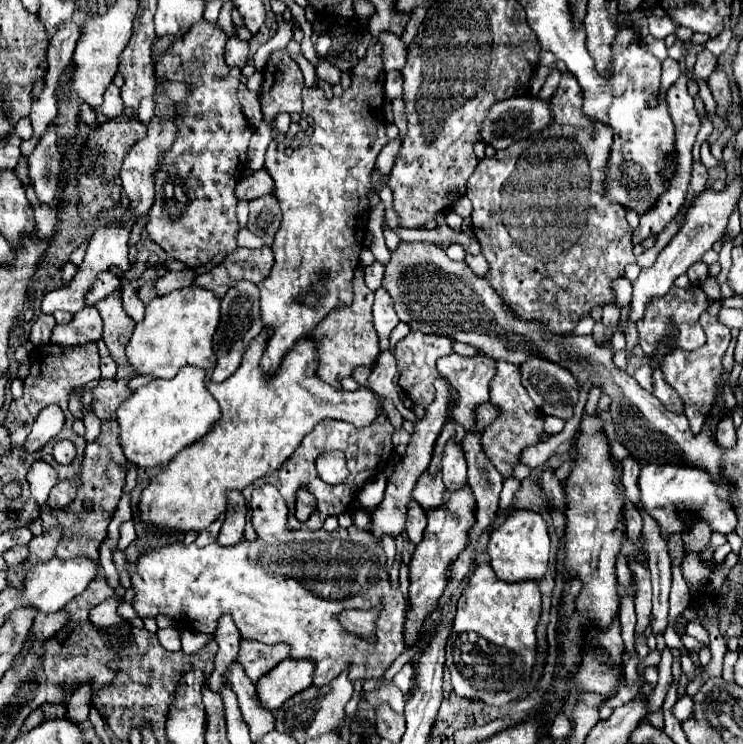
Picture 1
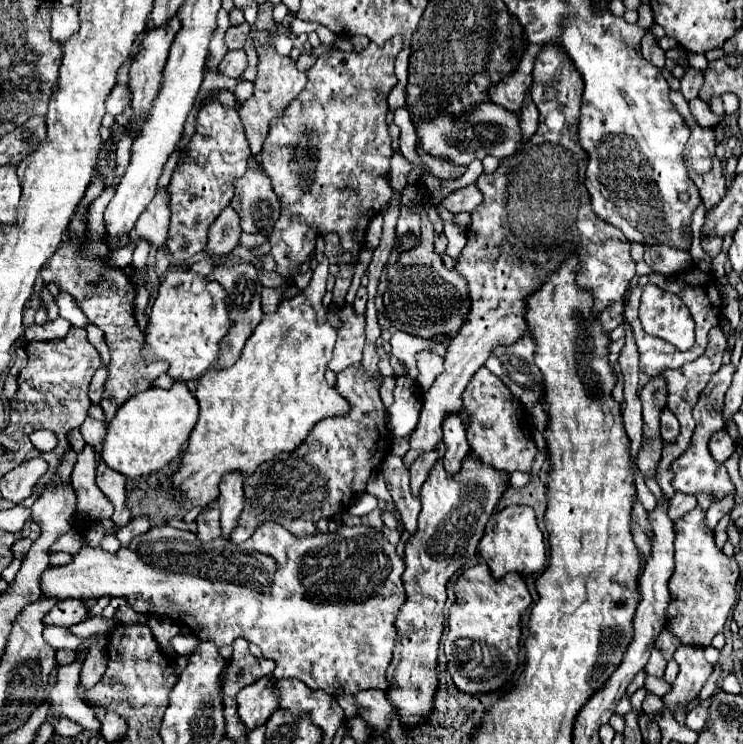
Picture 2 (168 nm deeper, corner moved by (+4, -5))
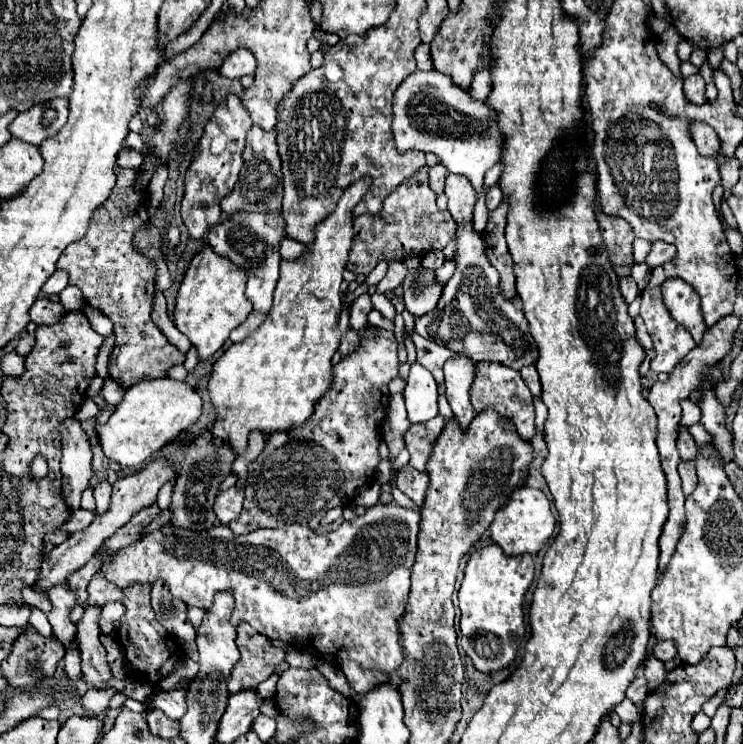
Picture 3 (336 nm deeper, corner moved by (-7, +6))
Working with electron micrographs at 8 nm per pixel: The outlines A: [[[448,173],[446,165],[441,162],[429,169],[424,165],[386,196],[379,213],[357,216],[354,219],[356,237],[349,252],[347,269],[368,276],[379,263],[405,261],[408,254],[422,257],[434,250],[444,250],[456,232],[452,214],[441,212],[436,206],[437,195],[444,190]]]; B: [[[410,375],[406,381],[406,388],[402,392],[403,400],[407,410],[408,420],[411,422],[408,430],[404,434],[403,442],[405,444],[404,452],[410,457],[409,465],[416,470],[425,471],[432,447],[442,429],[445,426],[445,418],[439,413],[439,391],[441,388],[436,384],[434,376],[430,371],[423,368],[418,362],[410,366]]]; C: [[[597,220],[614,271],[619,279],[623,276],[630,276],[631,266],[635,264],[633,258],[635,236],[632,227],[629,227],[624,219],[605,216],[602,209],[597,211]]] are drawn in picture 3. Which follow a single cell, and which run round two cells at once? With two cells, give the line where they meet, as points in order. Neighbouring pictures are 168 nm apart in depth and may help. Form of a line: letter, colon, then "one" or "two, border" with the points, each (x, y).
A: two, border (429, 169), (428, 184), (437, 194)
B: two, border (439, 413), (425, 421), (411, 423)
C: one

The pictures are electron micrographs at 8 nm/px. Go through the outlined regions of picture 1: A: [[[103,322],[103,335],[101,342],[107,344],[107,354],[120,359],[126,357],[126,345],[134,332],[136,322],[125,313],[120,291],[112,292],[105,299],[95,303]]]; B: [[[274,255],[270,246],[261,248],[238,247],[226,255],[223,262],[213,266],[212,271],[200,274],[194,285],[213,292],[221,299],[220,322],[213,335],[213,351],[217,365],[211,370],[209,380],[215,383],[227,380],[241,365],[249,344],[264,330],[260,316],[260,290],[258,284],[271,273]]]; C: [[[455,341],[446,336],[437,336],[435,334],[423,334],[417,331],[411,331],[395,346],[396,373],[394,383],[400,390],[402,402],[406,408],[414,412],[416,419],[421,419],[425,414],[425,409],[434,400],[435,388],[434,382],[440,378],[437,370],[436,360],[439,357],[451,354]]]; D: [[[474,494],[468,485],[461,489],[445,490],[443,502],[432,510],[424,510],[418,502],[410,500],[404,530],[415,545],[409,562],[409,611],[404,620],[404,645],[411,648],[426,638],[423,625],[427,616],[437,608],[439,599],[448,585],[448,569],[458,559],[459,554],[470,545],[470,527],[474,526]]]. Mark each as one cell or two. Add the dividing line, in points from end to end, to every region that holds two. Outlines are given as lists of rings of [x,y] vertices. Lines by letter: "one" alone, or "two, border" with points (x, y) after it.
A: one
B: two, border (257, 285), (249, 279), (239, 279), (221, 299)
C: one
D: two, border (426, 511), (426, 526), (418, 544)

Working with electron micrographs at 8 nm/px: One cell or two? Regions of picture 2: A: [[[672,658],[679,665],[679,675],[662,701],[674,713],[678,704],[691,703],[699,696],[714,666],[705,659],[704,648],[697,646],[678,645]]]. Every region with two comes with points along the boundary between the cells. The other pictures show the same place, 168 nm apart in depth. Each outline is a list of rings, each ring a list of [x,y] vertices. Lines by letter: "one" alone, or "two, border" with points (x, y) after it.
A: one

